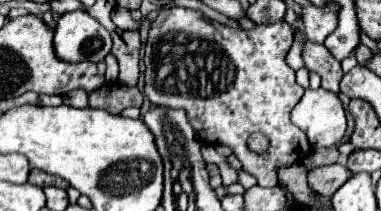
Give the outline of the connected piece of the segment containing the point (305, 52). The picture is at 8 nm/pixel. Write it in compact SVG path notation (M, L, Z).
M304 39L304 49L302 49L302 57L304 57L304 63L310 71L316 71L320 77L322 77L322 87L326 91L332 91L338 95L338 83L342 79L342 67L340 67L340 61L336 61L330 51L324 47L324 45L318 45L318 43L312 43L308 39Z

